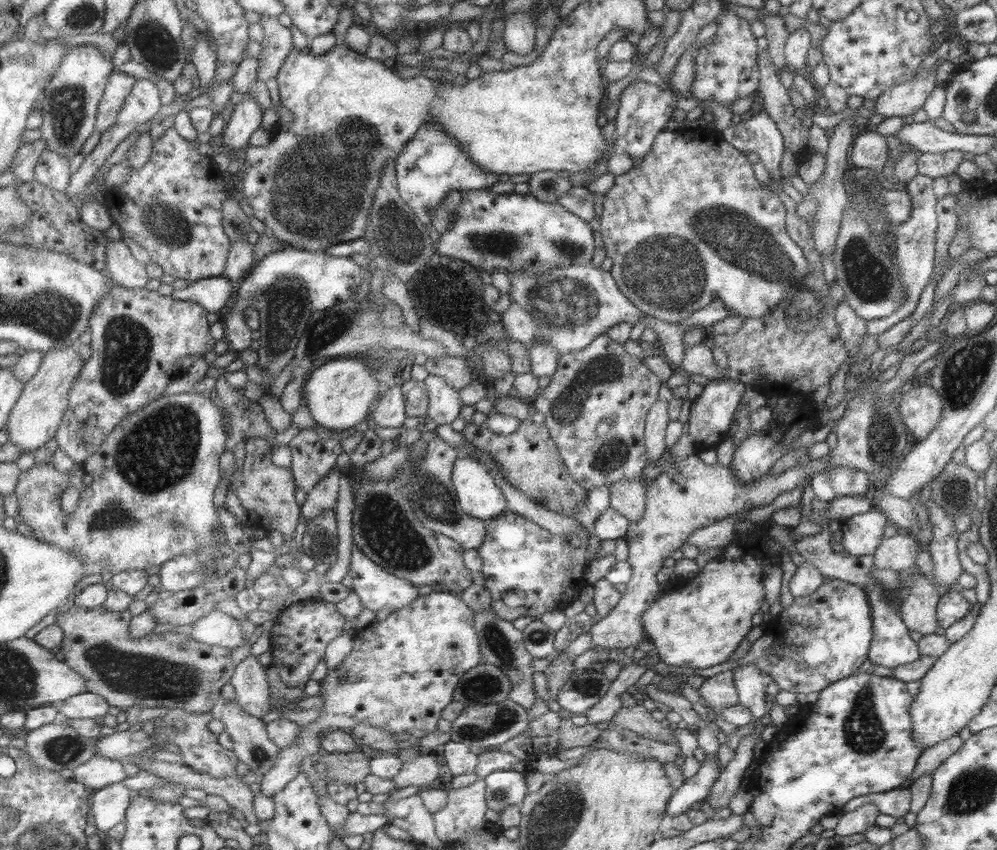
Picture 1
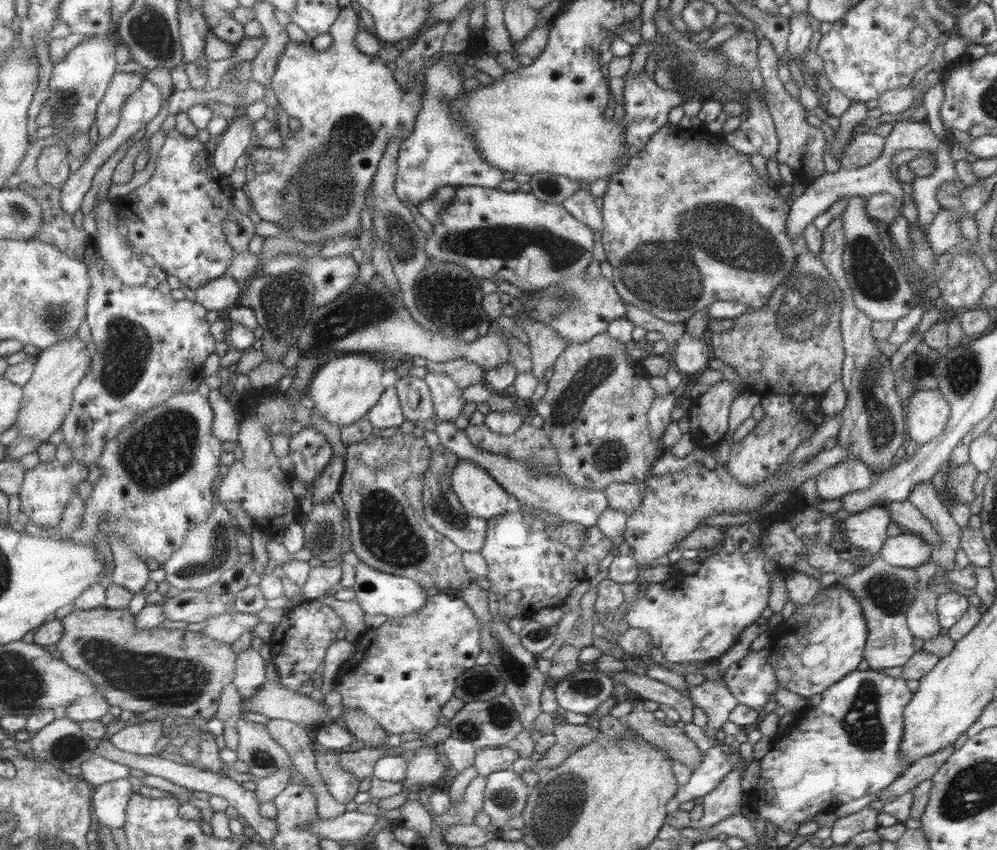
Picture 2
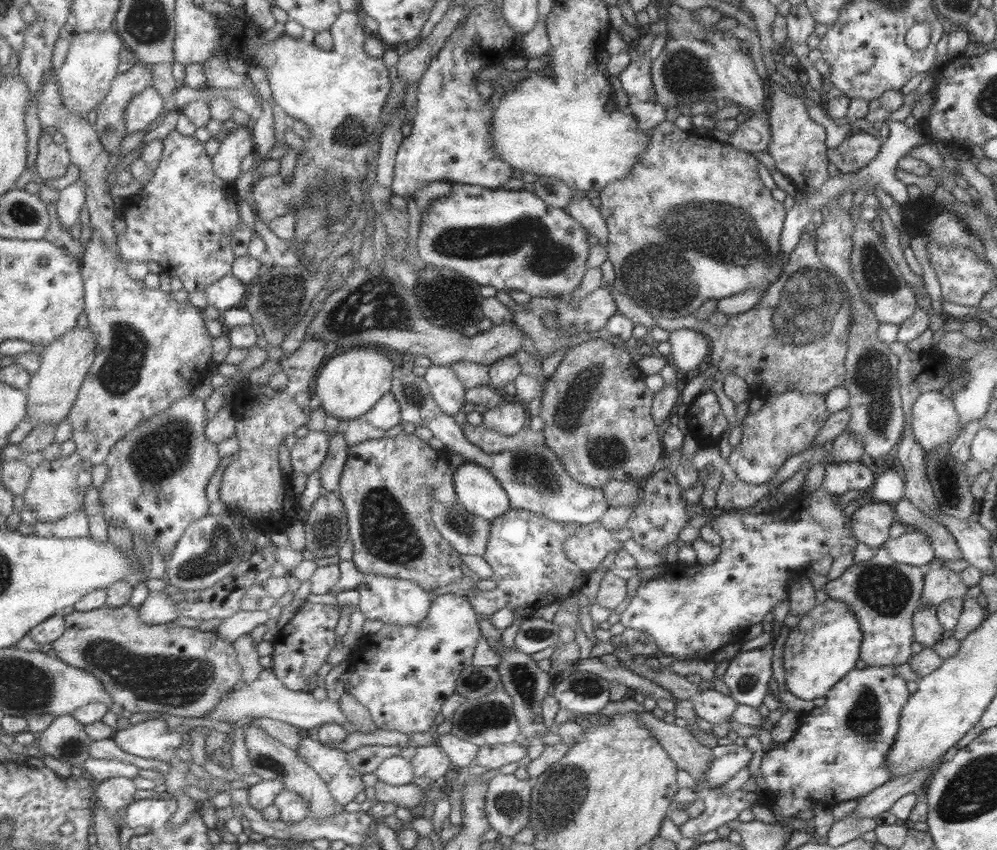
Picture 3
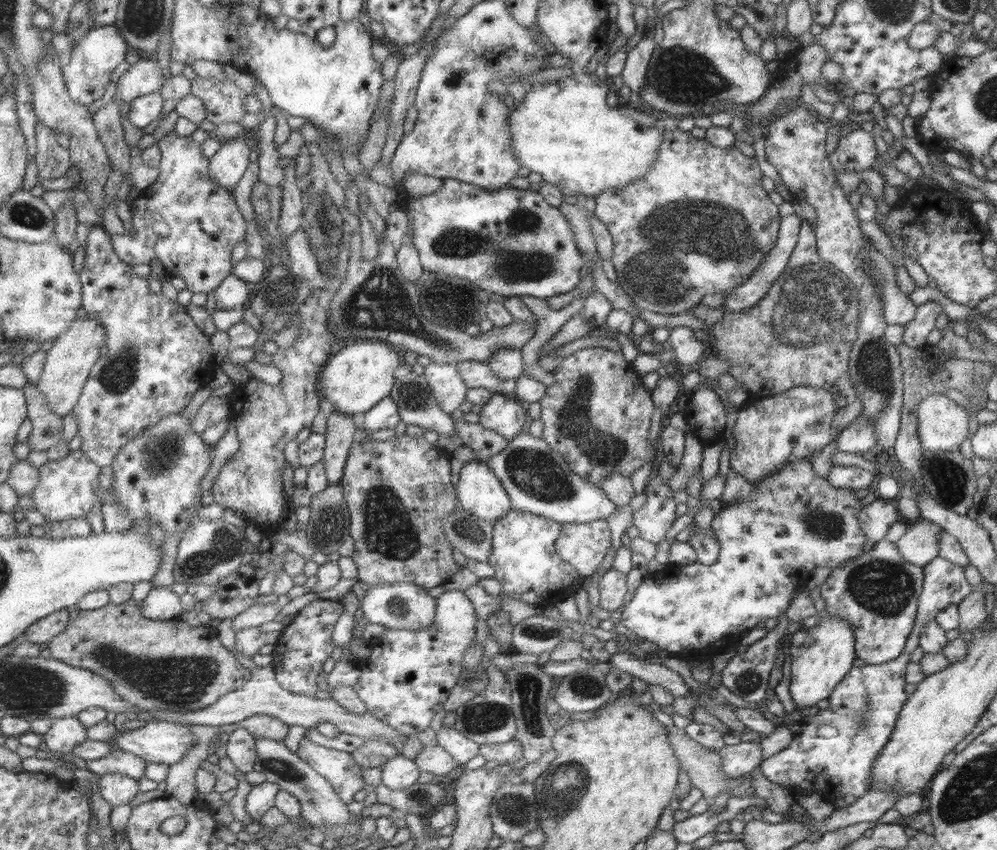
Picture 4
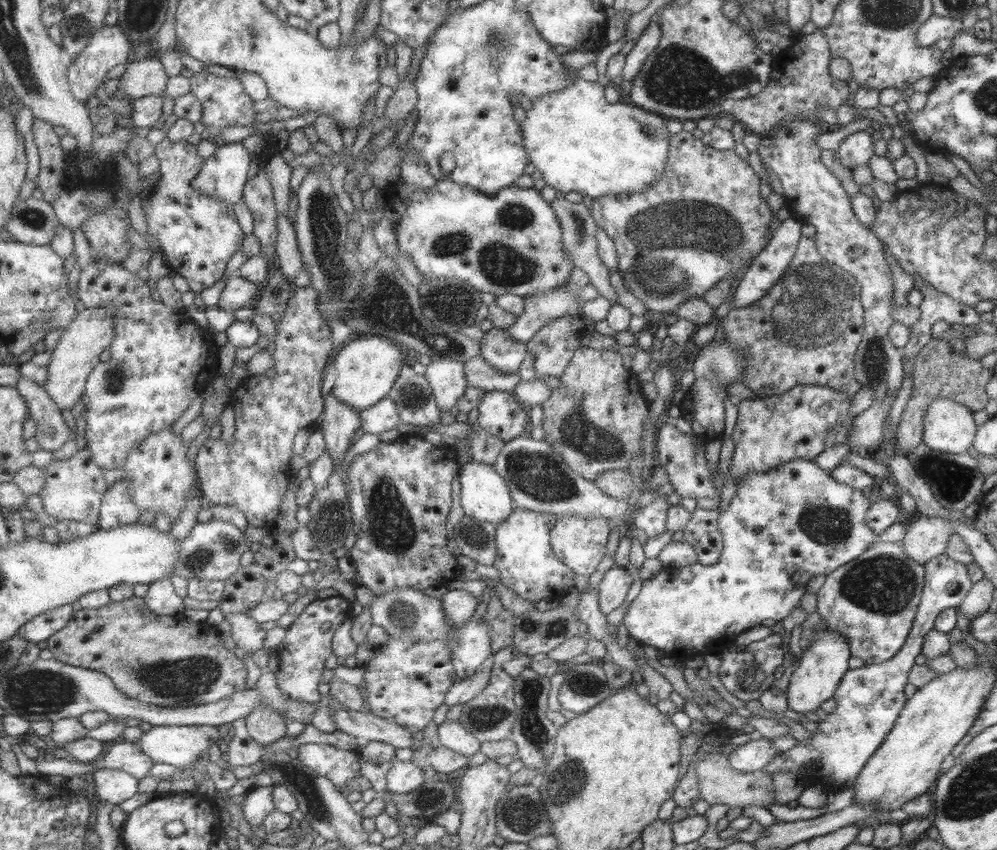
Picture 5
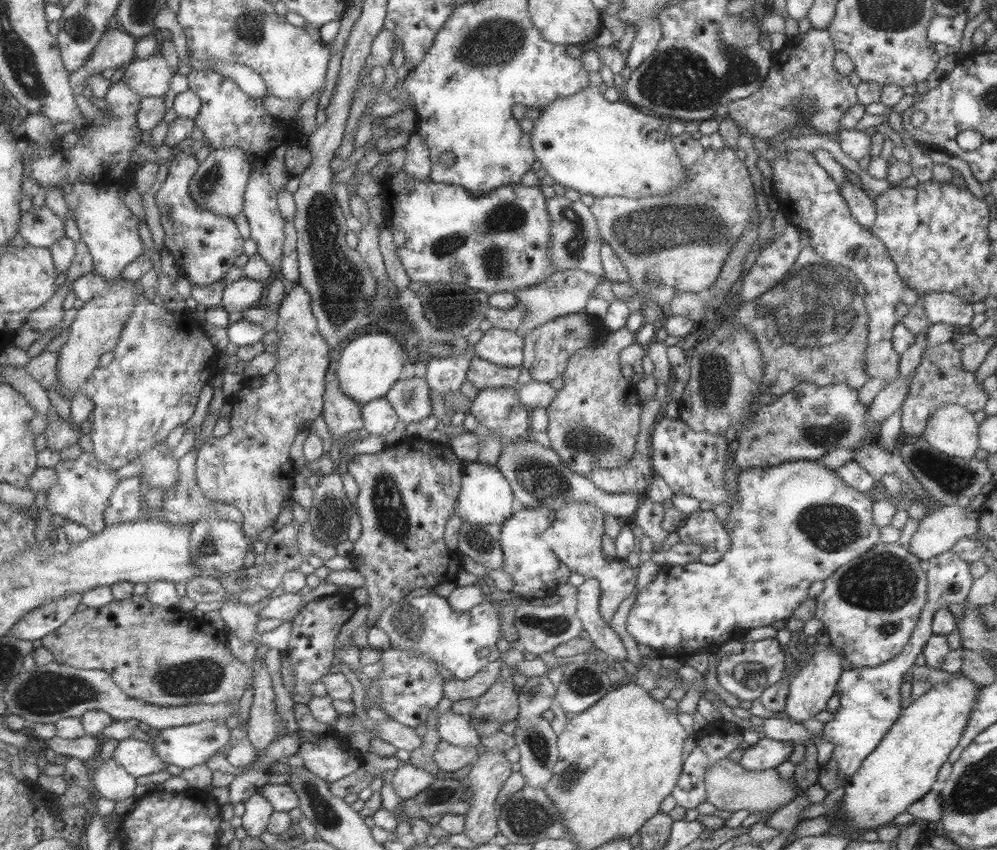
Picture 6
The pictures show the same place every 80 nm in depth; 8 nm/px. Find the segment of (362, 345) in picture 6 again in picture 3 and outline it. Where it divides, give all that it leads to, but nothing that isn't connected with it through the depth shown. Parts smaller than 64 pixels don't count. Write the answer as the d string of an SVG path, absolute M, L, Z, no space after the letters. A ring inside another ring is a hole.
M356 346L343 350L339 354L332 354L324 364L315 382L315 395L322 398L324 412L347 423L366 415L370 408L390 392L393 362L383 348L378 346Z

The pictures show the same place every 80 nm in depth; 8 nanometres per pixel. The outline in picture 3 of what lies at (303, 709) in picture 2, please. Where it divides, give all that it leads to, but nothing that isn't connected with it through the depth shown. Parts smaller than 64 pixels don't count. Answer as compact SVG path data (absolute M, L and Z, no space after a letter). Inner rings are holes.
M266 668L261 671L260 677L253 682L240 684L232 693L223 698L221 704L215 711L211 711L208 717L221 722L235 722L243 720L243 718L272 718L273 720L281 720L287 724L300 727L304 731L309 728L323 726L327 723L337 723L346 728L349 733L358 730L358 726L350 721L350 718L343 712L339 701L326 698L325 700L317 700L313 698L310 691L295 691L287 688L282 680L275 674L274 668Z

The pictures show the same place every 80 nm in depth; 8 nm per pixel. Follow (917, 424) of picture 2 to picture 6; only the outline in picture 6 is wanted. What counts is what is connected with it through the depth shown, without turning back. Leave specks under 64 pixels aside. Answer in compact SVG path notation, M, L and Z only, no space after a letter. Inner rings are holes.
M958 404L938 406L921 436L940 455L963 461L974 459L979 449L978 424L973 414Z

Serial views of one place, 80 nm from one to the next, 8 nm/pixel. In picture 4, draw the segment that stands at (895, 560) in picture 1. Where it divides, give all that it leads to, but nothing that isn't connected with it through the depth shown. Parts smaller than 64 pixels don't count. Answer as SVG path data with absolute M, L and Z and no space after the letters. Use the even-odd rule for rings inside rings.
M917 519L906 524L905 533L895 542L899 556L915 566L925 567L939 551L938 536L942 528L934 522Z

